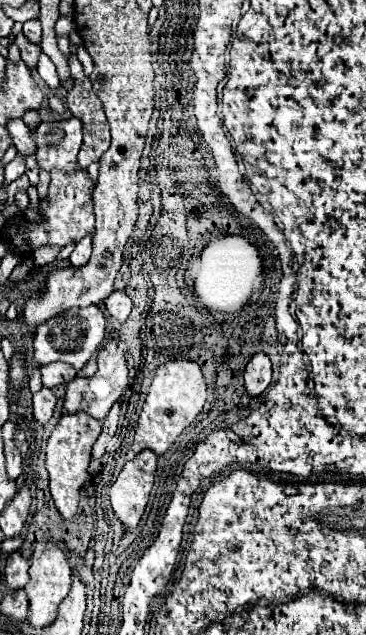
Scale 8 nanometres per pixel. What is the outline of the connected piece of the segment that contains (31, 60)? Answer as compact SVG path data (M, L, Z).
M17 34L17 46L21 48L21 58L23 58L23 62L27 64L29 70L33 70L33 68L37 66L37 56L41 54L41 48L35 46L35 44L29 44L23 34Z

